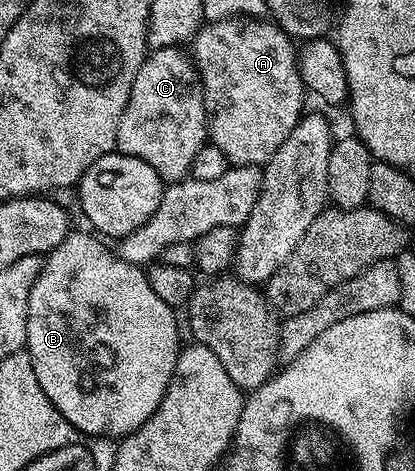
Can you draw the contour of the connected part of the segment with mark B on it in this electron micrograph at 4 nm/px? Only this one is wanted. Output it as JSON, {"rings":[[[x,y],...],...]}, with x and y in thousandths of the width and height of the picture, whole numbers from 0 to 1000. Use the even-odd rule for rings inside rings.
{"rings":[[[188,486],[164,490],[157,512],[147,512],[147,520],[130,524],[106,548],[99,580],[65,633],[60,743],[75,754],[80,788],[89,792],[89,809],[96,811],[108,843],[142,870],[147,885],[157,885],[157,894],[166,894],[166,902],[186,909],[193,926],[265,926],[267,932],[284,936],[299,924],[318,924],[340,902],[349,902],[349,894],[359,894],[359,885],[369,885],[378,860],[388,860],[388,843],[398,843],[436,743],[431,686],[422,679],[424,654],[398,648],[398,639],[388,639],[388,631],[378,631],[378,622],[369,622],[369,611],[359,607],[354,594],[352,573],[337,561],[301,554],[270,527],[265,533],[255,524],[260,518],[236,497],[210,490],[188,490]]]}

